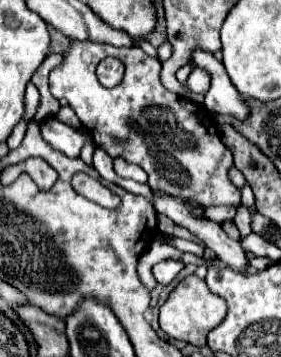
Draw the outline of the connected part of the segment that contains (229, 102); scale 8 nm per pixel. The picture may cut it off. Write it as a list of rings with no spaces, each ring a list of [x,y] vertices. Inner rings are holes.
[[[195,51],[193,63],[197,63],[197,67],[207,69],[213,79],[211,89],[207,91],[203,101],[207,111],[215,115],[229,115],[235,117],[237,121],[245,121],[249,117],[249,107],[245,103],[245,97],[237,95],[237,89],[233,87],[223,63],[217,61],[213,53],[207,51]]]

